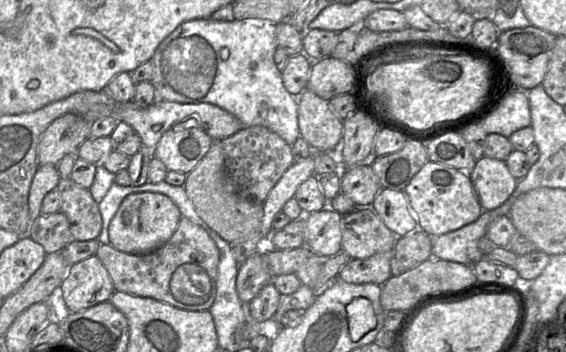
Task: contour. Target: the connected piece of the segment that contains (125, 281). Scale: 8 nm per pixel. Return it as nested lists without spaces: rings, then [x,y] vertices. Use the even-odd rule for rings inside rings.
[[[183,216],[172,237],[152,253],[127,254],[110,244],[100,244],[96,256],[106,267],[115,291],[152,298],[185,311],[207,311],[215,300],[218,248],[202,227]]]

